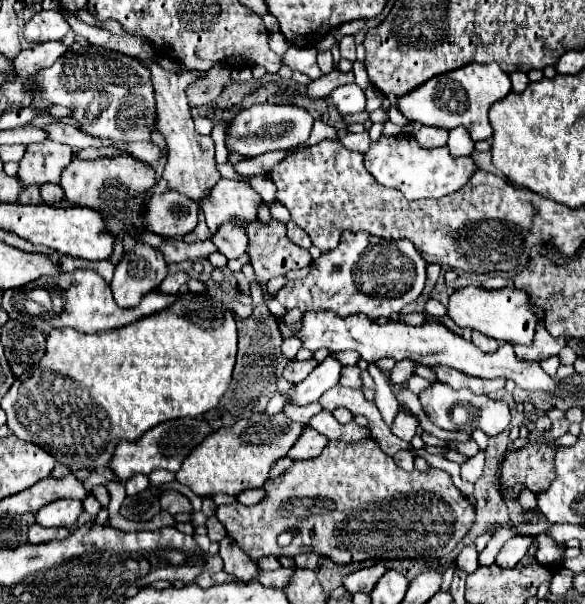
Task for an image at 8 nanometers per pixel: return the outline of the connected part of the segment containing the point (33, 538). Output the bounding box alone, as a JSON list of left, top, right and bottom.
[29,523,69,543]

